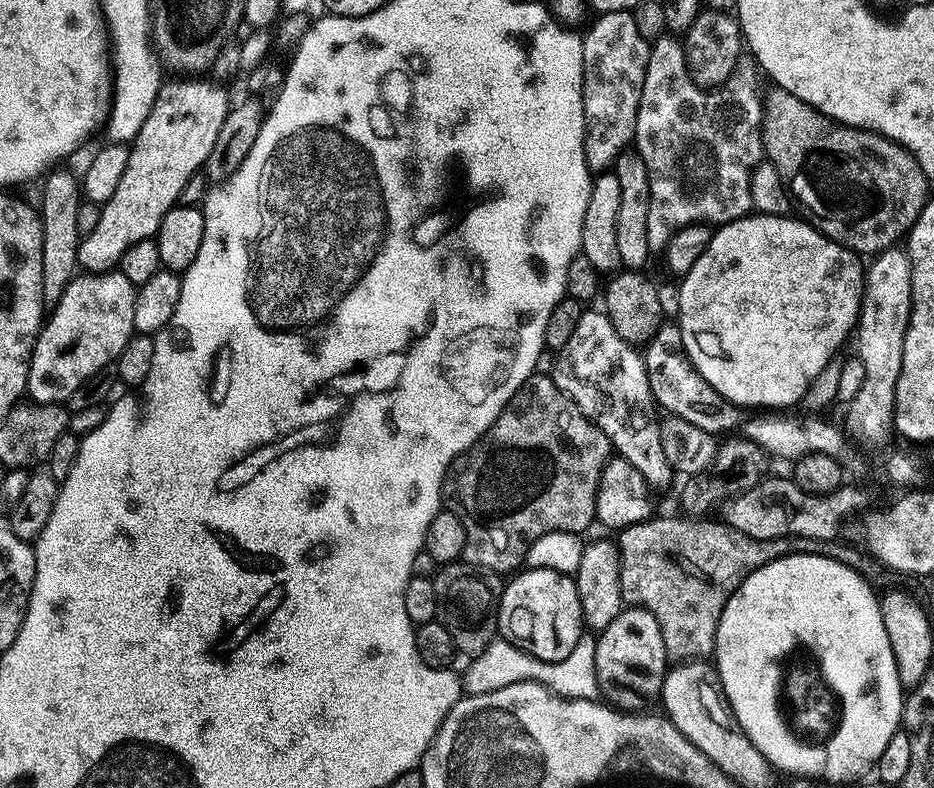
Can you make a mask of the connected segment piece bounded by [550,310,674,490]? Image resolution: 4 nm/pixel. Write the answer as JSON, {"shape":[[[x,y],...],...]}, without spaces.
{"shape":[[[586,310],[578,318],[578,330],[574,330],[570,342],[559,348],[555,356],[556,365],[550,369],[552,380],[606,434],[619,459],[630,462],[649,489],[670,487],[674,469],[663,449],[661,421],[656,420],[658,408],[652,398],[643,355],[618,338],[603,311]]]}

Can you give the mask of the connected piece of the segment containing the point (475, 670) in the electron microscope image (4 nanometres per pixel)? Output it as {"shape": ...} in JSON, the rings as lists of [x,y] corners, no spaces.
{"shape":[[[585,634],[578,638],[578,646],[570,650],[566,658],[558,662],[546,662],[522,651],[510,641],[497,638],[490,642],[478,655],[467,661],[462,671],[462,688],[469,696],[490,694],[490,690],[502,690],[502,686],[521,684],[527,680],[542,684],[557,696],[567,696],[570,700],[596,700],[596,641],[597,637]]]}

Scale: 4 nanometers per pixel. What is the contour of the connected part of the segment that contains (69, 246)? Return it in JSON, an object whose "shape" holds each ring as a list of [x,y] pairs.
{"shape":[[[52,170],[43,177],[44,193],[38,211],[42,222],[42,298],[45,305],[54,306],[70,282],[78,274],[78,250],[82,233],[78,230],[78,210],[82,203],[82,184],[68,172]]]}

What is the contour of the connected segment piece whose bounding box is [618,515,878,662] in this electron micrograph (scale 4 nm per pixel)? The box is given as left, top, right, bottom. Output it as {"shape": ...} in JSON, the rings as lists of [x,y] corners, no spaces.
{"shape":[[[664,516],[661,520],[649,518],[643,520],[641,524],[632,524],[619,533],[620,540],[618,539],[620,581],[625,605],[639,606],[654,614],[662,630],[662,642],[666,646],[666,654],[672,662],[700,662],[715,653],[716,631],[726,602],[736,593],[738,586],[751,572],[766,566],[772,560],[783,556],[810,554],[830,558],[834,562],[842,562],[842,566],[850,566],[850,570],[865,578],[872,578],[872,575],[878,571],[876,561],[868,555],[867,551],[859,547],[856,549],[852,544],[843,544],[843,539],[840,538],[815,540],[805,536],[783,536],[759,540],[750,538],[750,534],[742,534],[742,530],[734,530],[720,518],[712,520],[713,518],[680,516]]]}

